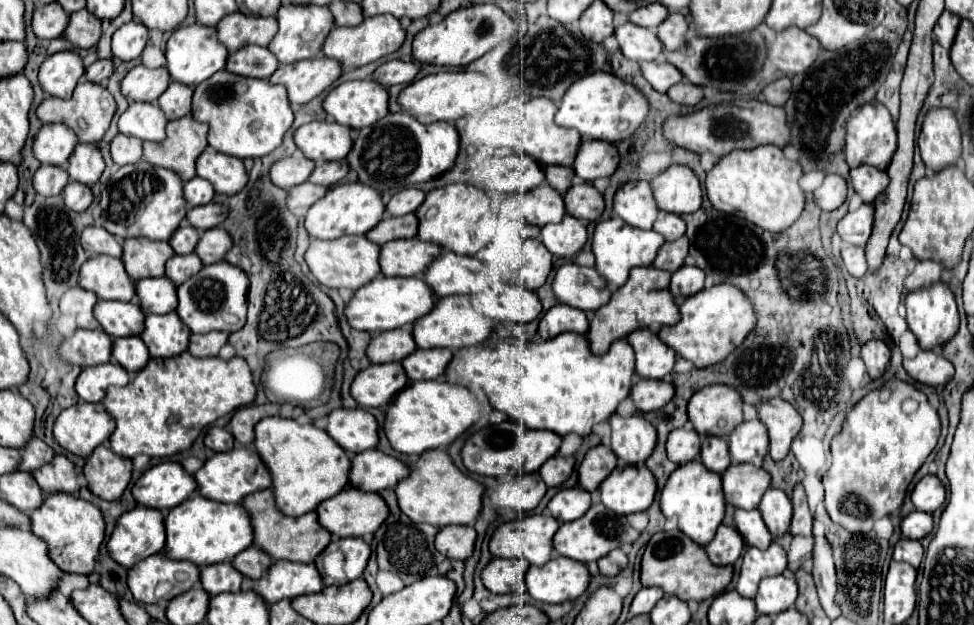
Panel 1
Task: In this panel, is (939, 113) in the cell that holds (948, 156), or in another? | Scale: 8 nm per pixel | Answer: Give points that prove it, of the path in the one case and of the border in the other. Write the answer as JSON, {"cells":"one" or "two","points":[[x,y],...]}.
{"cells":"one","points":[[947,155]]}

